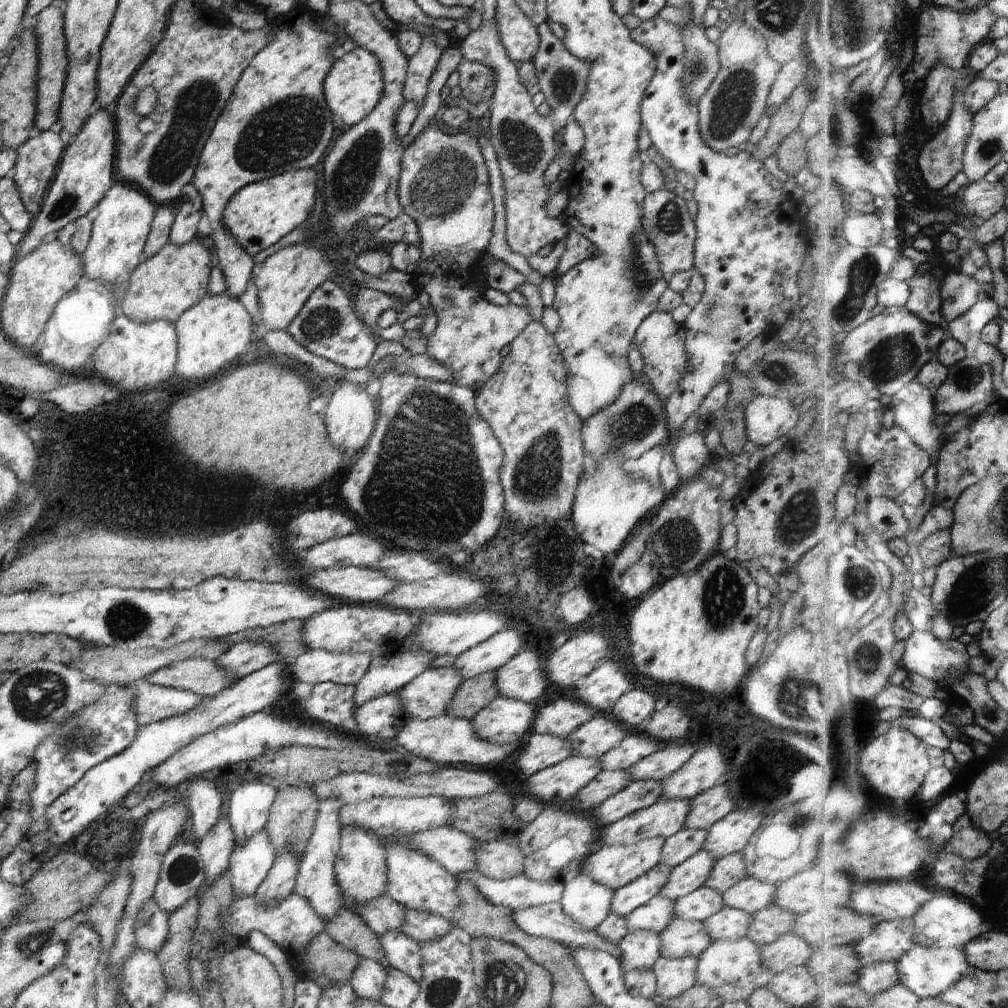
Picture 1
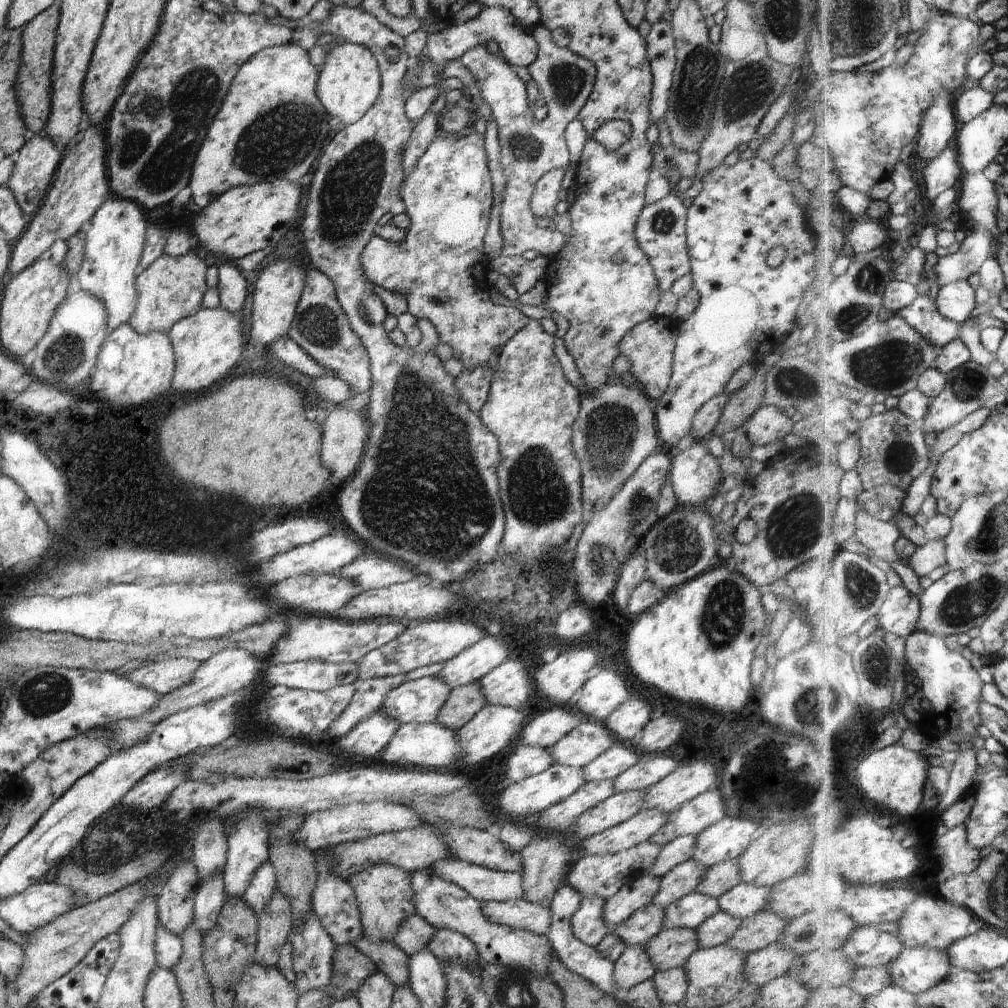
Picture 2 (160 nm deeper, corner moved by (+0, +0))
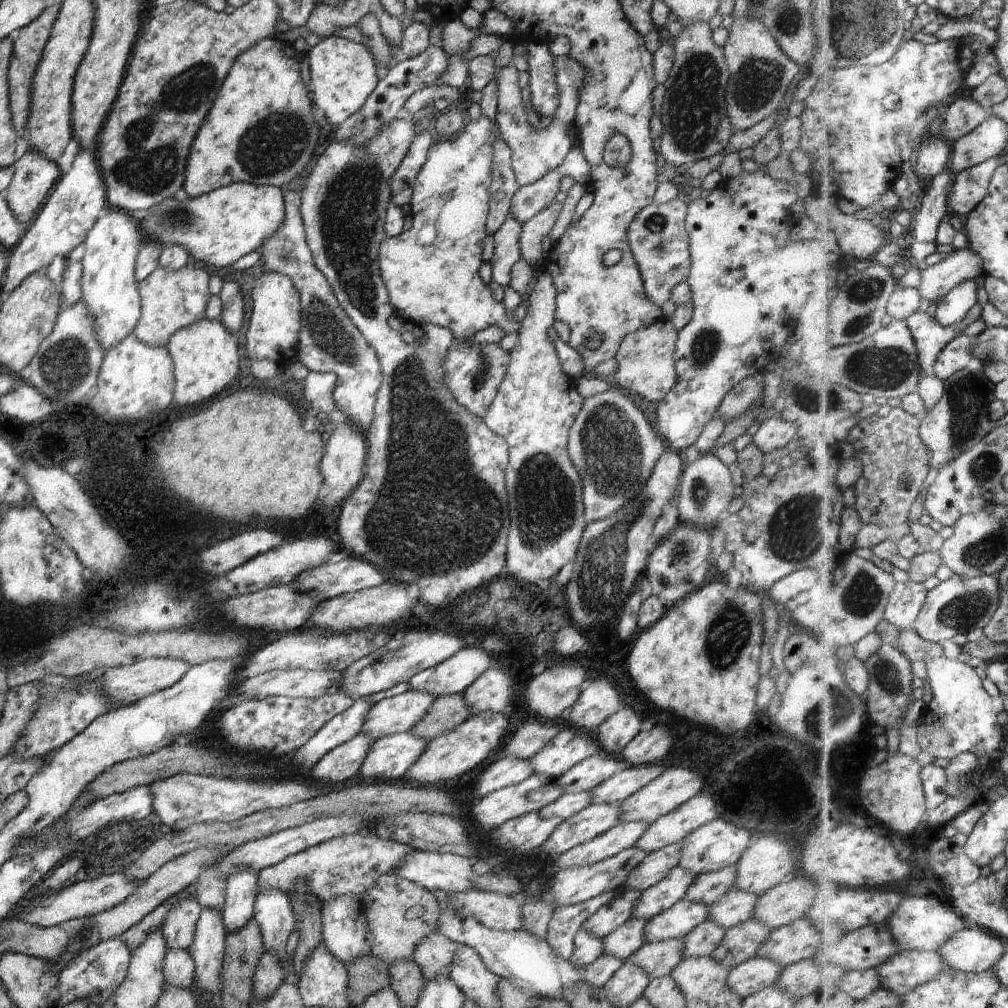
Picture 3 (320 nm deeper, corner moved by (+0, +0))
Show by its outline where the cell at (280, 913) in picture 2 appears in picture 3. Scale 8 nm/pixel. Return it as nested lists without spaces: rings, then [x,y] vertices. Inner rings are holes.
[[[264,952],[256,966],[253,978],[253,998],[259,1001],[267,999],[275,993],[283,981],[284,974],[281,969],[281,961],[277,956]]]

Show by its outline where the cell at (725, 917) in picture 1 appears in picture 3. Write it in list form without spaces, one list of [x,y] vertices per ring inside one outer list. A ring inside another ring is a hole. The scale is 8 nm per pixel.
[[[706,919],[696,928],[693,928],[686,936],[682,937],[683,951],[681,954],[684,959],[692,957],[709,957],[722,937],[726,934],[726,929],[719,927],[715,922]]]

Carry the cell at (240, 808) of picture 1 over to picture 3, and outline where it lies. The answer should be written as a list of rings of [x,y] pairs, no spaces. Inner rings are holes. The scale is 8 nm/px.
[[[241,869],[227,878],[225,903],[221,908],[223,925],[228,933],[244,928],[254,914],[259,890],[257,872]]]

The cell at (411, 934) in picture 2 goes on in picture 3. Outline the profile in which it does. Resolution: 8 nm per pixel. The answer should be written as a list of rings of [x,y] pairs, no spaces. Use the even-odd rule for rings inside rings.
[[[440,931],[429,934],[417,943],[413,960],[428,981],[448,977],[459,943],[446,938]]]

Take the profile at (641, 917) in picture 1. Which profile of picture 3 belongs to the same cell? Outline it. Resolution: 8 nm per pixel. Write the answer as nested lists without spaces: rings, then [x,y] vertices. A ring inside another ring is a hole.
[[[628,919],[614,932],[607,934],[603,939],[603,954],[616,957],[623,961],[643,944],[643,930],[645,922],[642,919]]]

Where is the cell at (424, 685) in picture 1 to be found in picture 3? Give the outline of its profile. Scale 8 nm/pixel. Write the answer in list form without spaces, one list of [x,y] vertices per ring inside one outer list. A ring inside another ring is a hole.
[[[407,690],[403,694],[386,698],[374,704],[366,714],[366,722],[360,730],[374,741],[411,731],[428,712],[436,697],[424,692]]]

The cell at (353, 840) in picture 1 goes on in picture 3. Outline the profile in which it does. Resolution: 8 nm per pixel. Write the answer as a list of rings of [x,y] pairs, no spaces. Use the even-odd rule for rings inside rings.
[[[392,873],[380,875],[377,883],[362,894],[361,904],[373,936],[371,954],[380,957],[387,964],[402,959],[412,961],[417,943],[439,928],[439,904],[431,891]]]

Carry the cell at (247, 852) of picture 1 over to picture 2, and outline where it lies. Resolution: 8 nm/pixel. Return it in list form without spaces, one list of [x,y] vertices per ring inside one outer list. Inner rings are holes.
[[[266,860],[258,870],[254,872],[250,886],[244,892],[243,900],[254,910],[255,914],[260,914],[266,904],[270,902],[274,890],[277,888],[277,877],[274,866]]]

